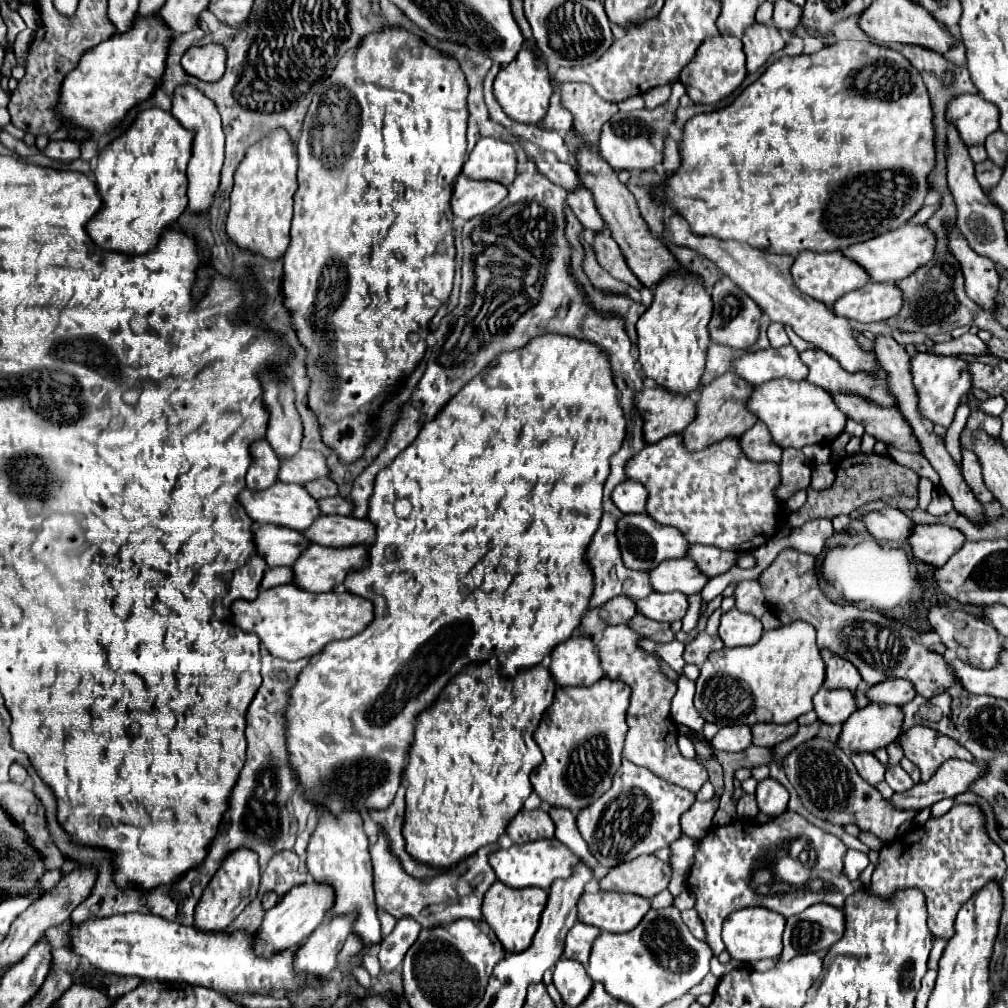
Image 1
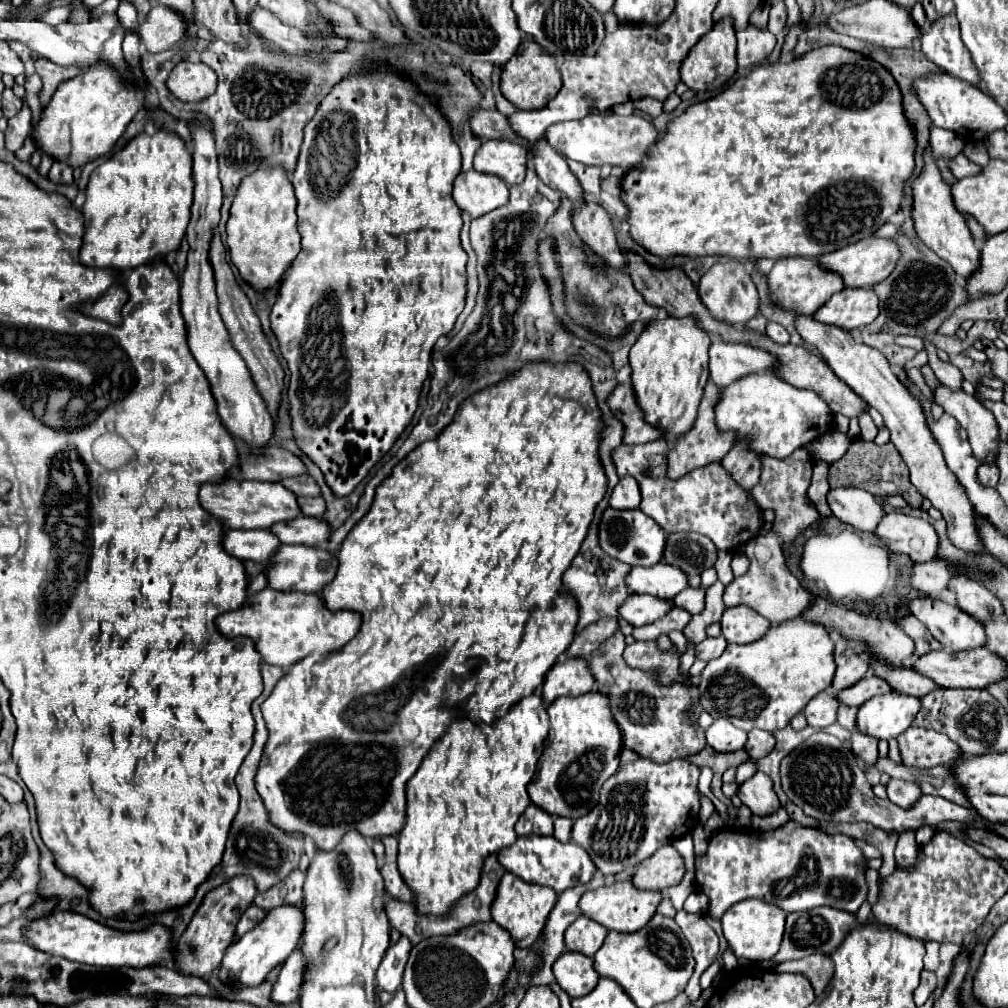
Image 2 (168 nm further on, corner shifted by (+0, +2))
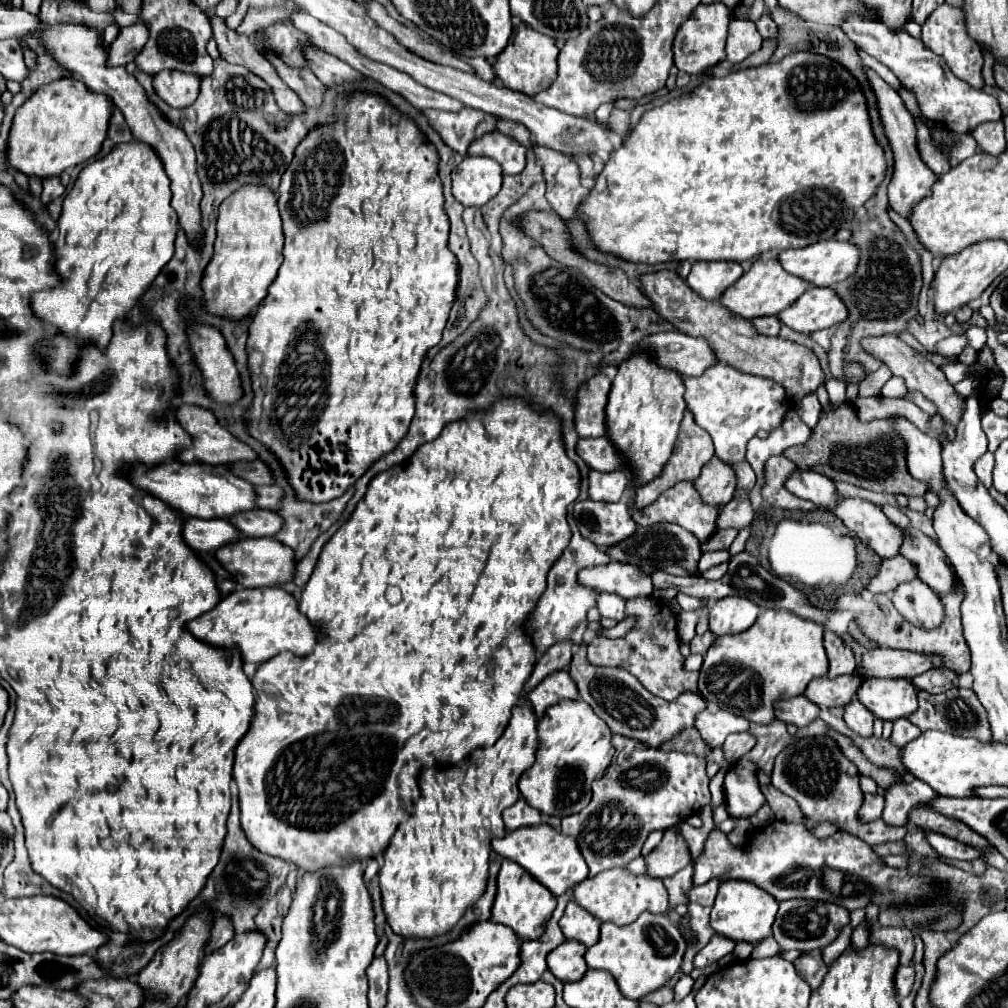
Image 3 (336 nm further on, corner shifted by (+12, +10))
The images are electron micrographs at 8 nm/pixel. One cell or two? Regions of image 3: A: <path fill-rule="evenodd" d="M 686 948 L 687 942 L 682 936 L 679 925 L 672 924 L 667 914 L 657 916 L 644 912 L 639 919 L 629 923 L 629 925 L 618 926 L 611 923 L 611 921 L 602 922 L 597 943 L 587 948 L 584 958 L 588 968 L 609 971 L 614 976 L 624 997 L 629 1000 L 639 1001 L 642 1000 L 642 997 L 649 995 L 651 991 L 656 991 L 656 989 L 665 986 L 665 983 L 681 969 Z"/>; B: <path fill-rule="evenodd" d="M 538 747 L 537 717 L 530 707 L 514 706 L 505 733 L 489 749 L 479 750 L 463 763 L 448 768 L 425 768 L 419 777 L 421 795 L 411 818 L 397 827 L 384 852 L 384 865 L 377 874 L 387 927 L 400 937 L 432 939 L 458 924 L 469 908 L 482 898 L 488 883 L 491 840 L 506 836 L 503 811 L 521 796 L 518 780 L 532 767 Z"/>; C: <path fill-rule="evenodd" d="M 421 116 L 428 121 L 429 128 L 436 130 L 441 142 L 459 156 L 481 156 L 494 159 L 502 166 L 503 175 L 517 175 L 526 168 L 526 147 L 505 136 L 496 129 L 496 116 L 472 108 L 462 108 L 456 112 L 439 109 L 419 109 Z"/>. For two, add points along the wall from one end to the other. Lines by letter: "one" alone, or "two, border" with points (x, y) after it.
A: one
B: one
C: two, border (494, 130), (477, 138), (467, 148), (467, 154)

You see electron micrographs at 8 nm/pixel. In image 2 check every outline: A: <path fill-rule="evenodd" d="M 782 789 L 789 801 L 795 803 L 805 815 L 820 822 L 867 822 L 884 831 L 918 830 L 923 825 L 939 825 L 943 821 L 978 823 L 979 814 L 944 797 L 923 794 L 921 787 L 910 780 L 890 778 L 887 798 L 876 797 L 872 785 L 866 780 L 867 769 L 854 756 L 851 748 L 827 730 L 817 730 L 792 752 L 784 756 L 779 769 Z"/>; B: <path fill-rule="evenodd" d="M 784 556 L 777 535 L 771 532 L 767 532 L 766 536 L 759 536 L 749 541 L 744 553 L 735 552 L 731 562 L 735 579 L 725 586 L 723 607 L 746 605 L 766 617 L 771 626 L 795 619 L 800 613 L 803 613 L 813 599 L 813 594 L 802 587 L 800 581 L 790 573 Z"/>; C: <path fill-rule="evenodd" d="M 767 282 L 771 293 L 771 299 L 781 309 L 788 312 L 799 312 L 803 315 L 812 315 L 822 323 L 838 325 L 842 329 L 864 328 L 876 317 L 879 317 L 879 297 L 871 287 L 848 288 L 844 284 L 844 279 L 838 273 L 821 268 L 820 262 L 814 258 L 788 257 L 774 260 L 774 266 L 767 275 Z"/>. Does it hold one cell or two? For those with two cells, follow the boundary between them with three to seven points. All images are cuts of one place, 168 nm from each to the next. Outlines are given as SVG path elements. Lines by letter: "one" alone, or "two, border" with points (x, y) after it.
A: two, border (922, 793), (913, 803), (906, 807), (899, 806), (889, 798), (886, 798)
B: two, border (744, 552), (749, 559), (748, 568), (744, 574), (735, 577)
C: two, border (845, 287), (836, 292), (813, 315)

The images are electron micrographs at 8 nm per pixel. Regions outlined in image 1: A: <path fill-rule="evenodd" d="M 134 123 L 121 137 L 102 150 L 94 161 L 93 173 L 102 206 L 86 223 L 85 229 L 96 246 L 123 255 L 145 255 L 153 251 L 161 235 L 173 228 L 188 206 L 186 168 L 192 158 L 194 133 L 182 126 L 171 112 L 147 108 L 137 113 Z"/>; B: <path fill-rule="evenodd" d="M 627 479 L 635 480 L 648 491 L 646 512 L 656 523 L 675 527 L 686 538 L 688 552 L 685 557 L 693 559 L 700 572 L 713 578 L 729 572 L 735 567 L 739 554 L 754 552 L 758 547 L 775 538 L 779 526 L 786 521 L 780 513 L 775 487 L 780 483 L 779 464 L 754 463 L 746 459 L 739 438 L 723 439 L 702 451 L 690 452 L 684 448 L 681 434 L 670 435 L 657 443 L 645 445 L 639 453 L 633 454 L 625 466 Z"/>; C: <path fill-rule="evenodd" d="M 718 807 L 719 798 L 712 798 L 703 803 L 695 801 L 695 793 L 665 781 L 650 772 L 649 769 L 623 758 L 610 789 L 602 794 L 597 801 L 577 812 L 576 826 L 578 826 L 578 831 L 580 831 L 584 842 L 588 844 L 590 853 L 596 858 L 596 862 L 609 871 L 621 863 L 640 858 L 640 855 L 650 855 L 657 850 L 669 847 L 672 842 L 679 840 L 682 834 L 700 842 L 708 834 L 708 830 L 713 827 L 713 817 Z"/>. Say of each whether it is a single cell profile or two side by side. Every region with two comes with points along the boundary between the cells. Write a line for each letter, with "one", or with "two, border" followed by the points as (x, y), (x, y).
A: one
B: two, border (689, 544), (691, 542), (699, 542), (739, 553)
C: two, border (695, 801), (680, 817), (680, 830), (683, 833)

